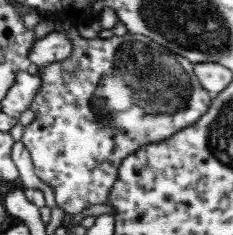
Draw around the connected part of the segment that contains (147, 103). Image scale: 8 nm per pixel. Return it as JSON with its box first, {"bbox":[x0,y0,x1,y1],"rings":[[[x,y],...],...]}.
{"bbox":[22,22,214,215],"rings":[[[64,22],[57,27],[57,31],[62,33],[69,33],[74,42],[74,53],[67,57],[65,60],[57,61],[48,64],[47,67],[43,67],[39,70],[42,74],[44,85],[38,92],[37,98],[32,104],[32,110],[36,117],[34,120],[26,126],[26,133],[22,142],[27,146],[30,151],[35,166],[35,173],[45,184],[48,184],[53,189],[56,195],[56,202],[59,207],[63,208],[67,213],[72,215],[79,215],[85,212],[89,207],[93,207],[99,204],[109,203],[111,199],[111,193],[118,186],[119,174],[121,174],[123,163],[126,162],[129,156],[137,153],[140,148],[173,138],[178,132],[189,128],[190,126],[197,125],[202,120],[214,105],[214,98],[209,94],[209,91],[203,86],[199,75],[196,73],[195,64],[189,62],[185,56],[177,56],[177,54],[171,54],[169,50],[161,52],[159,48],[165,48],[161,44],[157,44],[155,40],[151,40],[144,34],[133,34],[127,32],[126,35],[116,36],[111,38],[97,37],[95,39],[87,39],[79,34],[79,30],[75,24]]]}

